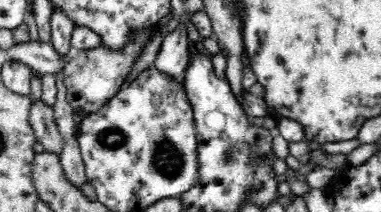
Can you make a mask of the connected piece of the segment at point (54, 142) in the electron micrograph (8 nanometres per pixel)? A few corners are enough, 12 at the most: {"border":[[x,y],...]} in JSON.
{"border":[[32,103],[29,121],[37,142],[59,156],[64,141],[53,108]]}

